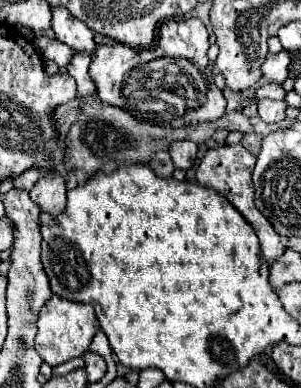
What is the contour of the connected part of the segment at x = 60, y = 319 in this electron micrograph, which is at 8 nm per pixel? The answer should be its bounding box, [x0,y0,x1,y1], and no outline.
[35,296,95,366]

